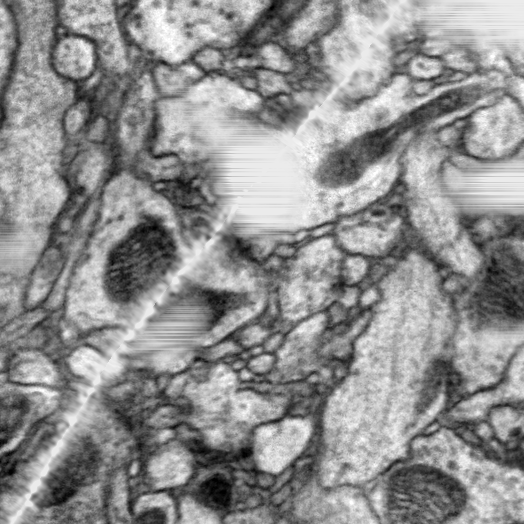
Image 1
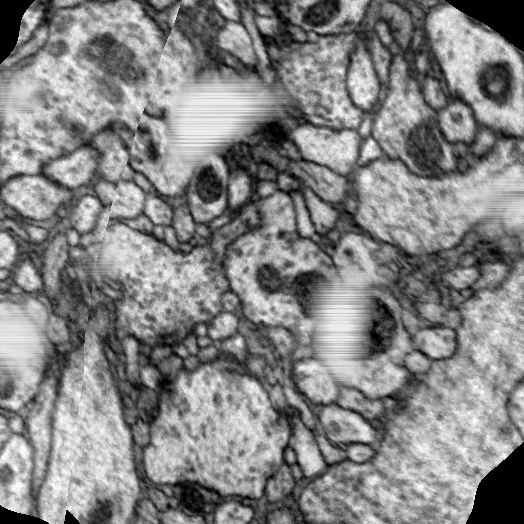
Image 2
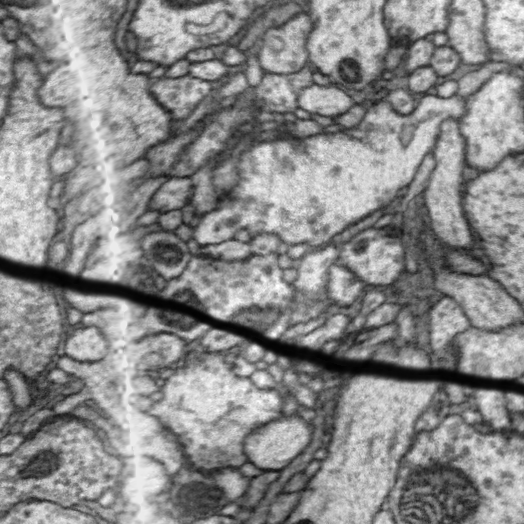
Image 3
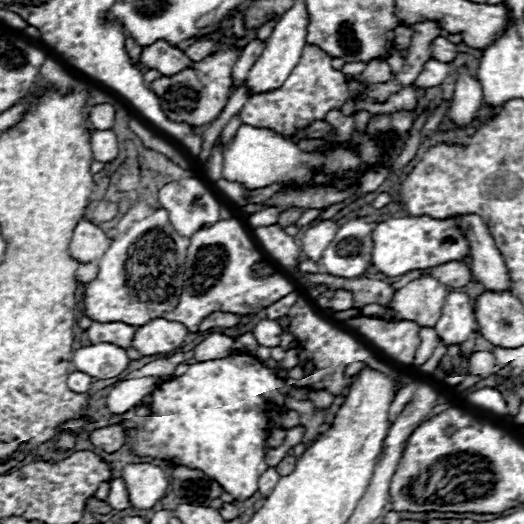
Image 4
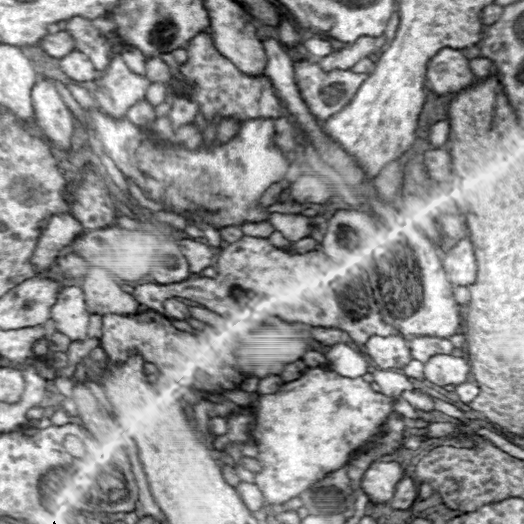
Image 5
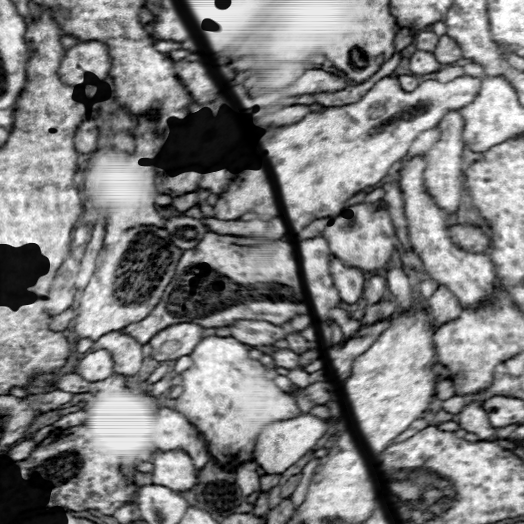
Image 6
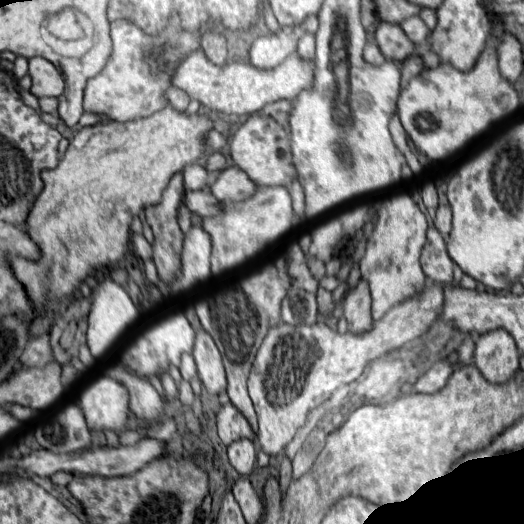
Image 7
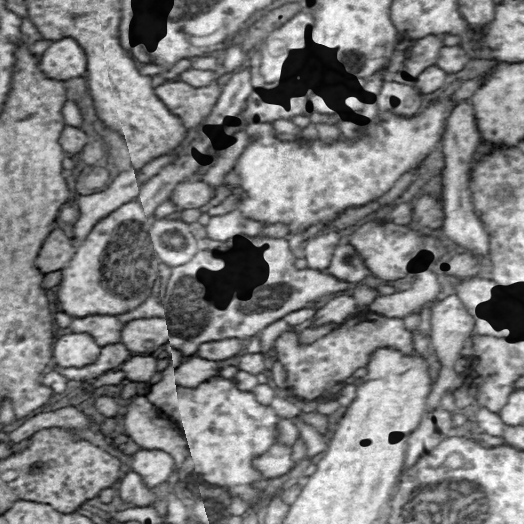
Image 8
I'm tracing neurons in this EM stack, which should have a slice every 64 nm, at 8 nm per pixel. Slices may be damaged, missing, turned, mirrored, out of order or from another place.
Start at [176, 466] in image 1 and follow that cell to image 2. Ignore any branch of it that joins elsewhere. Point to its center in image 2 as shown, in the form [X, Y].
[231, 522]

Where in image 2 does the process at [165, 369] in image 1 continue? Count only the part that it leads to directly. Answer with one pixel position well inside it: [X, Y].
[312, 378]

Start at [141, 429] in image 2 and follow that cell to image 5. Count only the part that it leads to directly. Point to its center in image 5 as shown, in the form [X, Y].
[252, 497]

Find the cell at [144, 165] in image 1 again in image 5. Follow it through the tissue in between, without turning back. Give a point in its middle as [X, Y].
[308, 190]

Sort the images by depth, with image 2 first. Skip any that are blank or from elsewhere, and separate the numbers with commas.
2, 4, 5, 8, 3, 6, 7, 1

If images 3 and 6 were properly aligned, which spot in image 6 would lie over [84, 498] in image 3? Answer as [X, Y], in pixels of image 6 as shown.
[97, 509]

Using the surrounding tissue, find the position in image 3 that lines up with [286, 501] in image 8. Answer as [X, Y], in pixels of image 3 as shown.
[293, 486]

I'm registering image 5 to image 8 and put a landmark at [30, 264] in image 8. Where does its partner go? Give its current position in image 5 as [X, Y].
[487, 284]

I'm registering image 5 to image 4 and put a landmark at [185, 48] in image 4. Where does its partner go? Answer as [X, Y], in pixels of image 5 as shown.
[338, 42]

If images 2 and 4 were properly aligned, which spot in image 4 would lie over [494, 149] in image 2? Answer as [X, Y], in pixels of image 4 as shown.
[121, 54]

